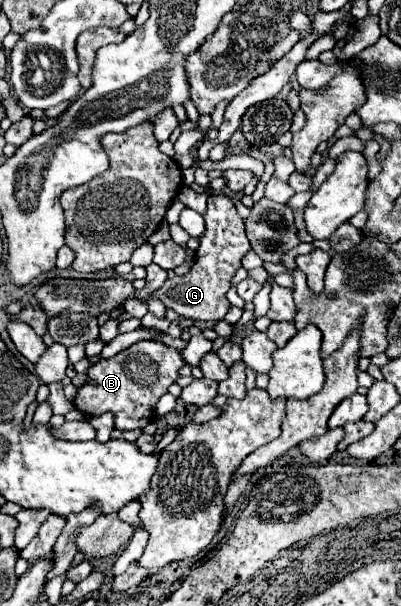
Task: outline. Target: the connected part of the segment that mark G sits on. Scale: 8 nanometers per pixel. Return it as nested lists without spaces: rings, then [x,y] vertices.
[[[212,193],[208,199],[208,211],[204,215],[206,229],[200,235],[200,247],[194,255],[192,269],[182,277],[166,279],[164,285],[148,295],[148,299],[160,299],[166,309],[176,311],[182,317],[202,319],[202,321],[220,321],[224,319],[230,303],[226,291],[230,289],[232,277],[240,269],[242,257],[250,251],[250,241],[244,233],[244,221],[238,217],[234,201],[224,193]]]

